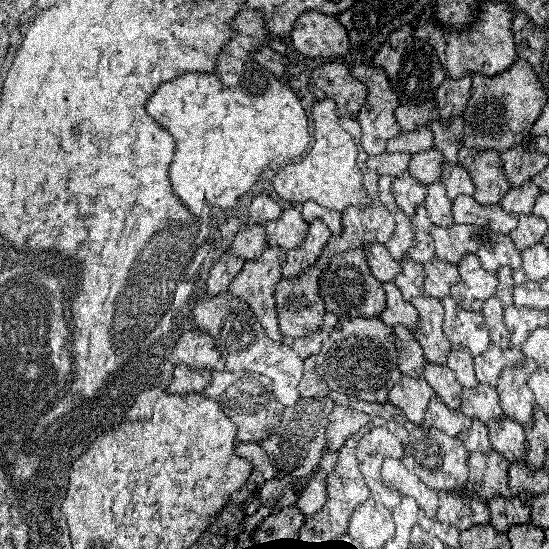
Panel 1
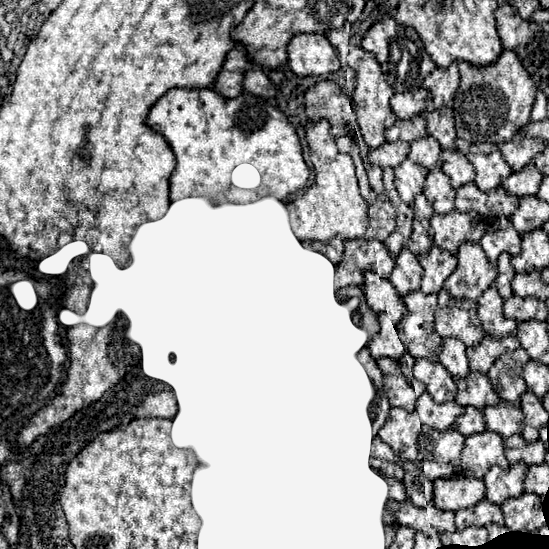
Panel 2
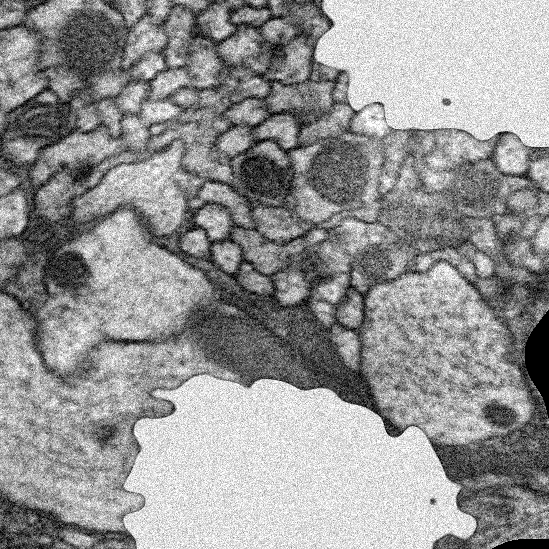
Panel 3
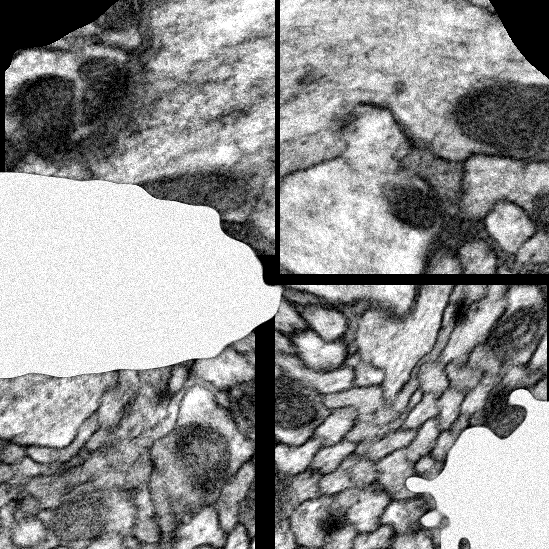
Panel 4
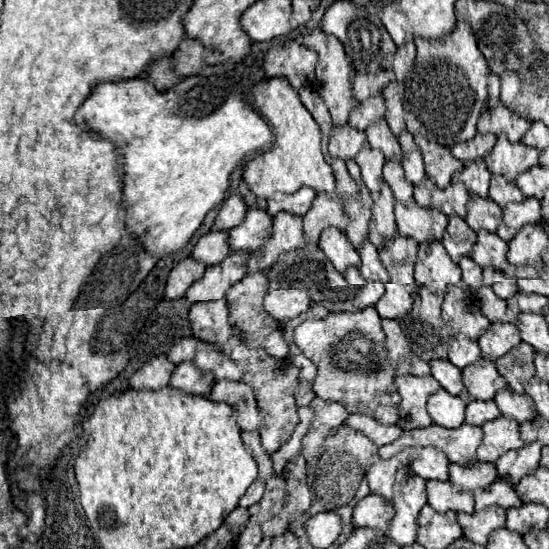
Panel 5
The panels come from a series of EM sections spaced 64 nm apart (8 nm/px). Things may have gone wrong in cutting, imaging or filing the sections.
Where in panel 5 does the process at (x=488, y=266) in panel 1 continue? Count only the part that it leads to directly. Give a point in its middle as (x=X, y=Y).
(x=460, y=236)

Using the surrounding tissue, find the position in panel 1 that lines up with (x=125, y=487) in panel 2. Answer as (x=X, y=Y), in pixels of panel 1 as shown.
(x=119, y=488)

